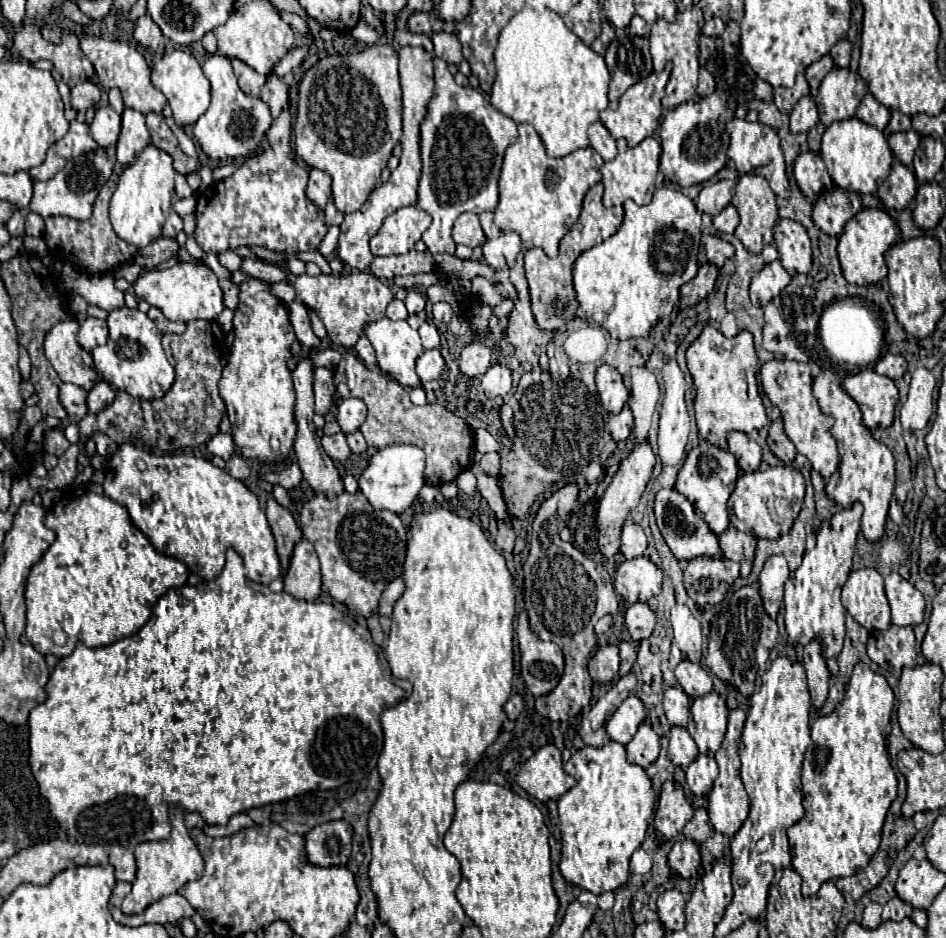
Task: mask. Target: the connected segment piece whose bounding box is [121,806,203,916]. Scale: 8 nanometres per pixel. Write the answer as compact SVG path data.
M173 806L171 808L171 836L159 842L143 842L135 848L135 862L137 862L137 878L133 882L131 892L125 896L121 910L123 914L141 914L149 904L157 902L163 896L175 894L183 884L203 876L203 856L197 850L195 842L189 838L189 832L183 824L183 810Z

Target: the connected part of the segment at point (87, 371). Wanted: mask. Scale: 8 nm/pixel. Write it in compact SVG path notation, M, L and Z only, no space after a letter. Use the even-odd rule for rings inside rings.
M75 318L55 324L45 336L45 356L63 382L77 384L89 392L99 380L99 374L83 362L83 348L75 340L77 330L79 324Z

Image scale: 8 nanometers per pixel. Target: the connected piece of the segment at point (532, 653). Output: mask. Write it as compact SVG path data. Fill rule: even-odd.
M527 612L519 614L517 636L521 650L521 674L533 696L551 692L563 674L563 654L557 644L543 642L529 630Z

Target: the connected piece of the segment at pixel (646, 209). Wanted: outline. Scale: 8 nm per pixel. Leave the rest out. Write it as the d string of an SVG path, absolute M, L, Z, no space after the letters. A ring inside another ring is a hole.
M659 188L659 190L655 190L653 200L651 200L649 204L645 204L645 206L637 206L633 200L627 200L627 202L623 204L623 208L625 208L625 220L623 220L621 228L619 228L611 238L607 238L607 240L601 242L599 246L593 246L591 250L583 252L583 254L577 258L577 262L575 262L575 266L573 266L575 296L577 296L577 302L579 302L581 310L583 310L585 320L603 326L613 338L617 338L617 340L649 338L651 328L653 328L661 318L667 318L667 316L671 314L673 306L679 302L679 288L697 274L697 250L699 250L699 240L701 240L701 216L699 216L693 200L689 200L685 194L681 194L681 192L677 192L677 190L671 190L671 188Z

